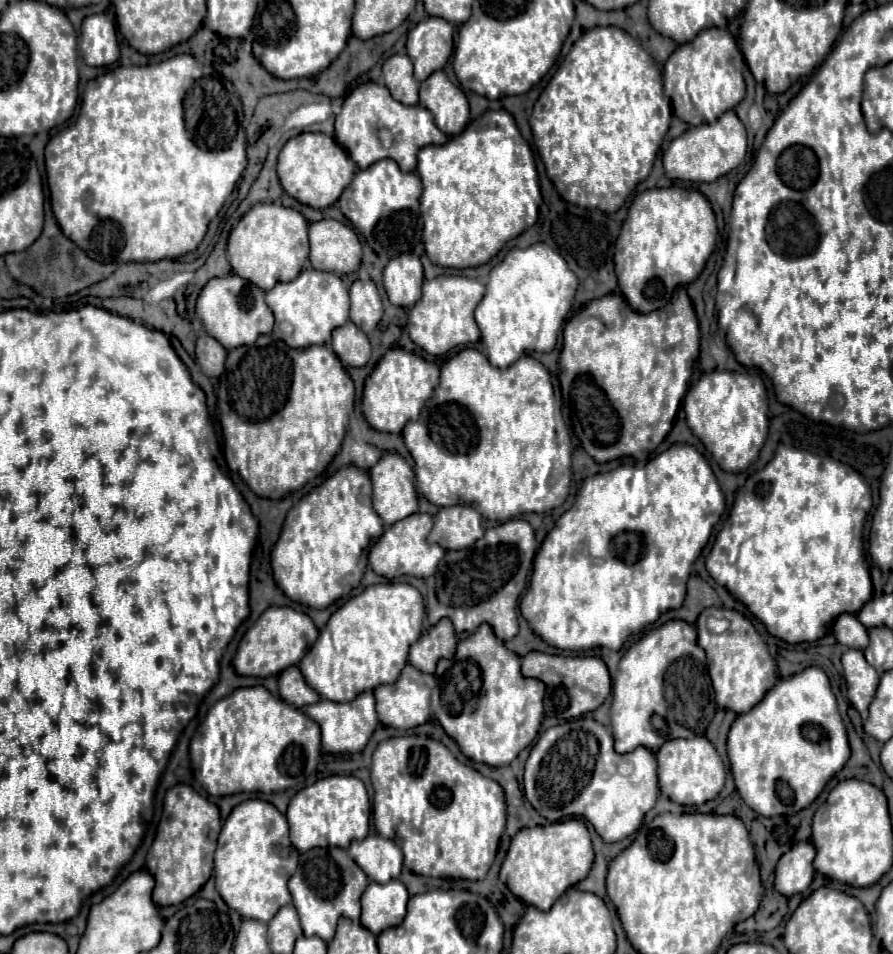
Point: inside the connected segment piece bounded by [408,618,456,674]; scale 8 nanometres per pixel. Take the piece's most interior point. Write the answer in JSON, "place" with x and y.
{"place":[440,641]}

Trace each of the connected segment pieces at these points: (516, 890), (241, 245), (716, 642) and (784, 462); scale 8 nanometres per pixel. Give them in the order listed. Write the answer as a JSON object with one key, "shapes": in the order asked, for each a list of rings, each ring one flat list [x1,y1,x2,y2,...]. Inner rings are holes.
{"shapes":[[[566,820,546,826,522,828,512,838,500,872,504,874,502,878,506,878,506,884,516,898,546,912,552,908,558,896,562,896,562,892,588,876,592,862,594,848,586,824,580,820]],[[254,204,232,228,226,254,234,274,250,280,252,284,258,284,258,288,268,292,276,282,294,280,308,260,308,222,292,208,276,204]],[[726,608,704,610,698,616,696,630,698,630,698,644,704,648,706,658,708,658,708,674,710,674,710,680,712,680,712,688,714,688,718,706,724,708,724,710,732,710,736,714,748,712,754,704,758,704,762,700,762,696,778,680,776,662,772,660,764,640,760,638,760,634,756,632,756,628,752,626,752,622,746,616,742,616,734,610,726,610],[708,616,728,618,730,628,722,634,710,632,706,628,706,618]],[[780,444,776,448,774,458,754,476,750,476,746,480,746,484,736,492,736,500,734,506,730,510,728,520,724,522,722,530,718,532,712,552,706,560,706,568,710,572,710,576,724,588,728,588,728,592,738,598,740,602,746,604,746,608,766,626,766,630,780,638,786,640,790,644,798,644,798,642,814,642,818,638,822,638,824,634,828,634,832,630,834,620,844,614,858,614,858,608,862,608,862,604,866,604,866,600,872,598,872,582,870,582,870,572,868,572,868,564,864,560,864,548,862,548,862,528,868,516,868,510,872,508,872,494,868,484,864,482,860,472,854,472,854,468,832,460,832,458,820,458,812,452,804,452,804,450,796,450,796,448,788,448,784,444]]]}

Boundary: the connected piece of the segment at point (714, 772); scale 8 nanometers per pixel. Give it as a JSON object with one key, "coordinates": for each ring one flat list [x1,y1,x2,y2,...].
{"coordinates":[[704,736,694,738,676,738,662,744,656,752,658,758,658,778,660,778,660,792,676,804,682,806,700,806,708,800,714,800,726,780,722,758,718,756,712,742]]}

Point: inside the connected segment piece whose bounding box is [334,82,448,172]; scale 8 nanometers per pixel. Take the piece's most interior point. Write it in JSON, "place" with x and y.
{"place":[370,105]}

